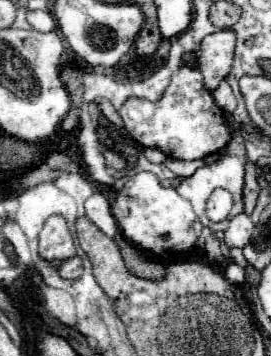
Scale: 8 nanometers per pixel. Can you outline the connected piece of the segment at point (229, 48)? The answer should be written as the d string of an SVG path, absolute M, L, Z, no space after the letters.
M217 31L207 35L201 41L201 49L197 53L197 63L203 73L205 87L209 91L217 89L219 81L223 81L233 65L233 49L235 49L235 33L233 31Z

